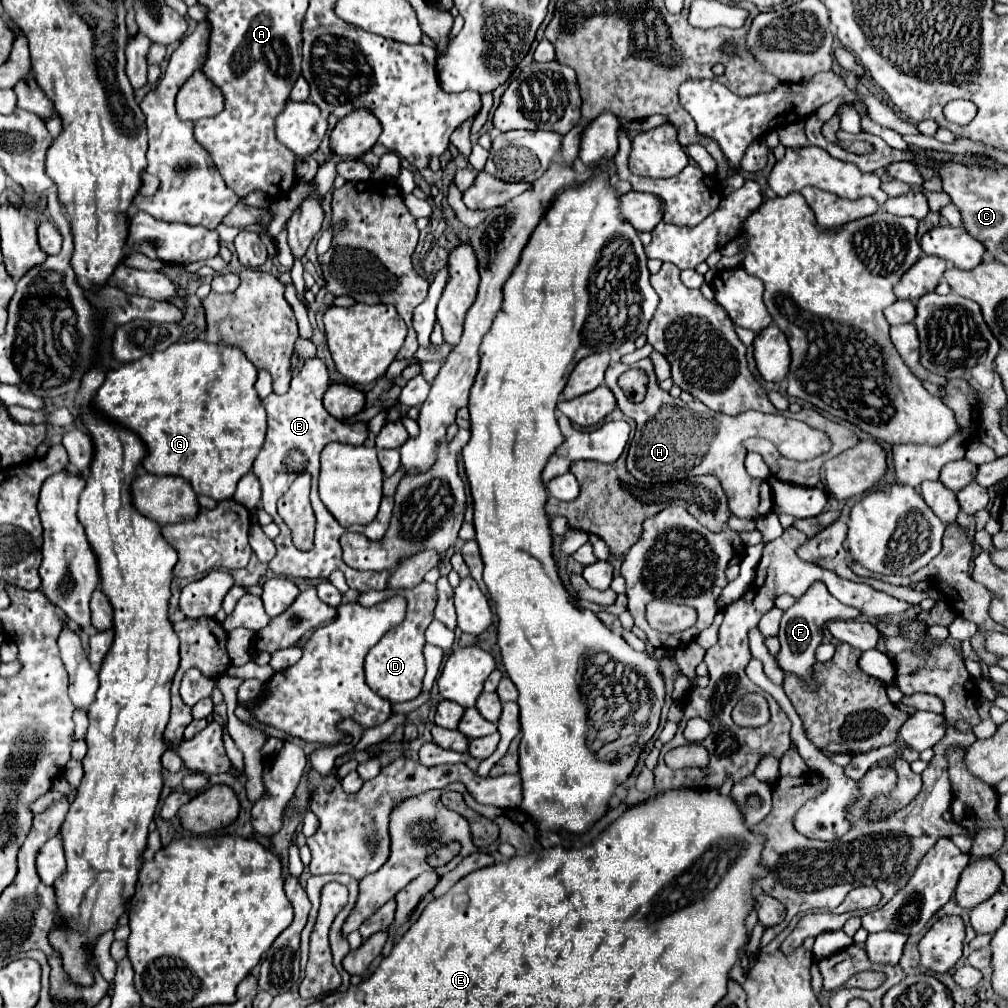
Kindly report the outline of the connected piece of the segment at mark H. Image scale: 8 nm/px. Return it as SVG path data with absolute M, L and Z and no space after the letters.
M642 359L634 367L644 369L650 377L648 395L644 401L632 403L624 397L622 389L616 383L620 377L620 363L610 363L610 367L606 369L606 385L614 391L618 409L636 421L636 435L628 449L626 463L628 471L636 475L636 479L642 483L666 483L696 475L716 475L724 487L732 515L742 519L758 519L772 511L772 491L768 491L768 481L754 479L746 473L746 449L742 447L744 439L770 437L770 441L782 456L796 461L814 459L830 449L828 437L822 431L816 431L796 419L786 419L782 415L766 415L760 411L746 411L736 417L730 417L704 407L700 401L680 405L680 399L676 401L660 389L650 359Z

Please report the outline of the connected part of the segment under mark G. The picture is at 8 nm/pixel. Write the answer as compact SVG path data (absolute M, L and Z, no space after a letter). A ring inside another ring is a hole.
M182 341L156 355L146 355L136 363L122 363L110 369L92 399L92 409L112 423L134 431L144 441L144 471L152 475L182 477L192 485L196 495L208 495L222 501L232 499L240 477L252 469L252 463L264 445L266 411L254 389L256 379L258 371L254 373L254 365L240 349L204 341Z

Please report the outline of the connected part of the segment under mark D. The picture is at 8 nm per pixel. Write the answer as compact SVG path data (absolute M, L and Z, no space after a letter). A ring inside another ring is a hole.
M422 581L420 585L412 587L412 589L396 589L390 591L366 591L360 593L358 603L370 607L374 603L380 603L384 599L390 597L390 593L400 593L408 599L408 611L406 611L406 619L392 631L386 633L366 655L366 683L372 691L376 691L380 697L388 699L390 703L398 703L398 701L412 701L422 693L422 679L424 679L424 657L422 657L422 647L424 647L424 631L430 625L430 621L434 619L434 607L436 607L436 585L428 585L426 581Z

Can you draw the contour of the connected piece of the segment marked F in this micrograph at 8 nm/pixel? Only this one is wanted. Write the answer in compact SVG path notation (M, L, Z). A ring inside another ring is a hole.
M814 583L804 597L800 597L788 611L784 611L782 621L780 621L780 631L778 631L778 639L780 639L780 653L776 657L778 667L782 669L782 673L792 673L792 675L800 675L806 683L808 691L816 691L818 683L812 677L812 667L818 663L816 661L816 649L824 639L824 625L830 623L832 619L856 619L860 617L862 611L856 607L848 607L844 603L840 603L838 599L834 599L828 589L822 583Z

